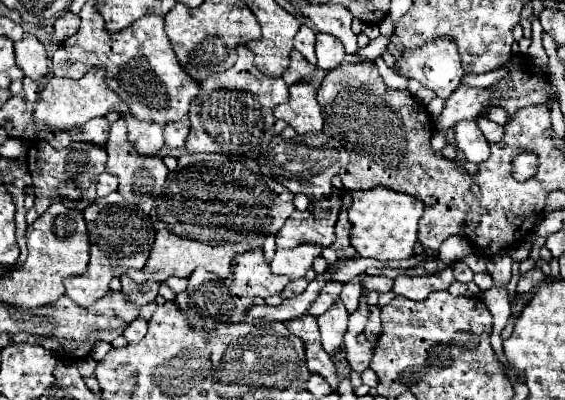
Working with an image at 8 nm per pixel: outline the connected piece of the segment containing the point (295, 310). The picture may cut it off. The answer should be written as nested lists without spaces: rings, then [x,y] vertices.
[[[329,270],[321,276],[317,276],[313,282],[309,282],[309,286],[305,288],[303,294],[291,298],[291,300],[283,300],[279,306],[253,306],[249,308],[249,312],[245,312],[245,322],[255,322],[255,320],[291,320],[297,316],[303,316],[307,312],[307,308],[311,306],[311,302],[317,298],[319,290],[327,284],[327,276]]]

